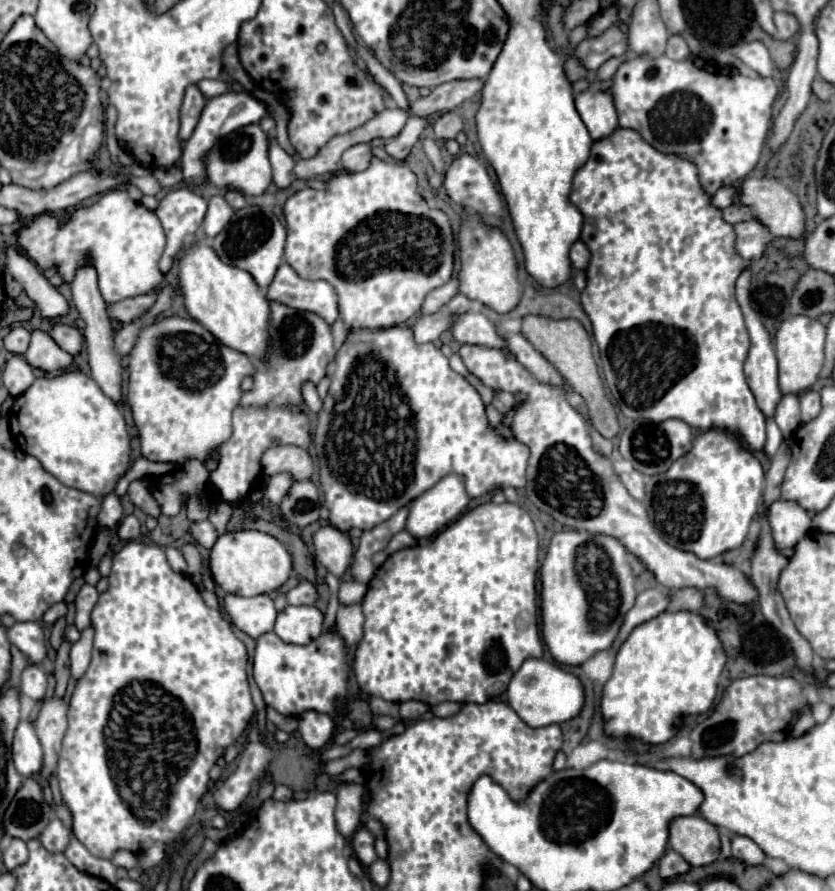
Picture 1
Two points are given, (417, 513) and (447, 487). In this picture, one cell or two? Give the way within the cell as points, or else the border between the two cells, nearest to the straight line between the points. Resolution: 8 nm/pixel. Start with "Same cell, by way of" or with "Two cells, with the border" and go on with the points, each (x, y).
Same cell, by way of (436, 505)

